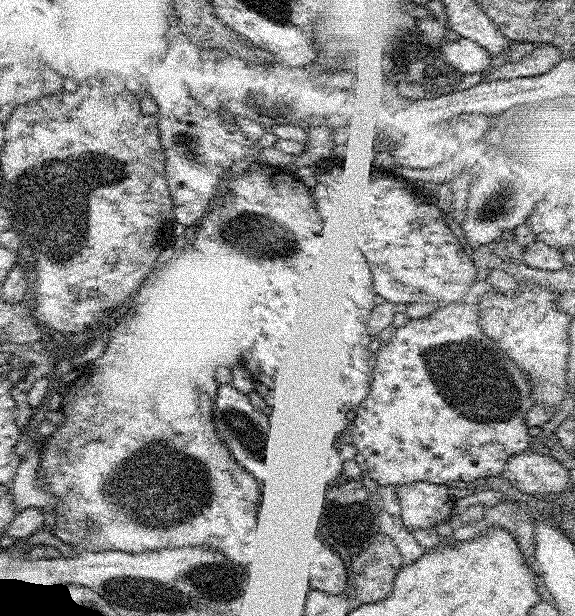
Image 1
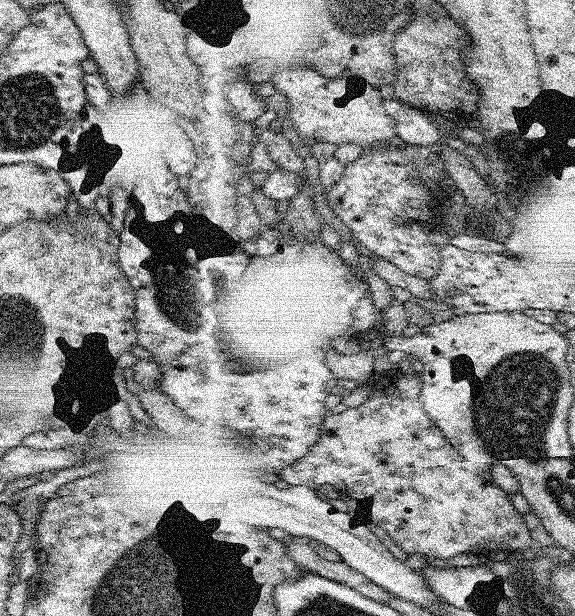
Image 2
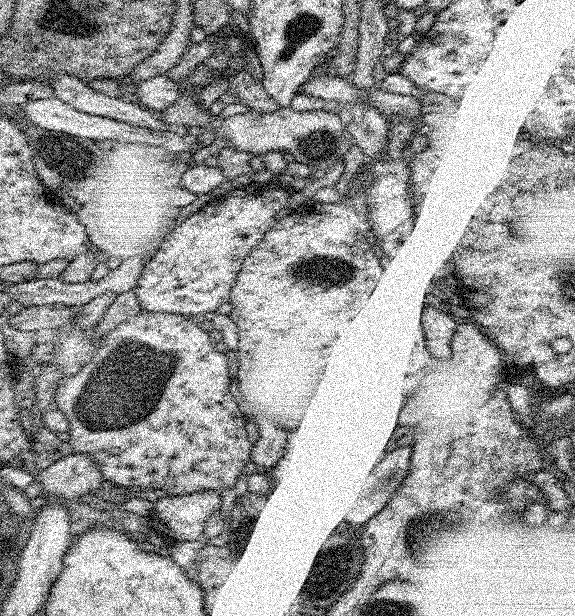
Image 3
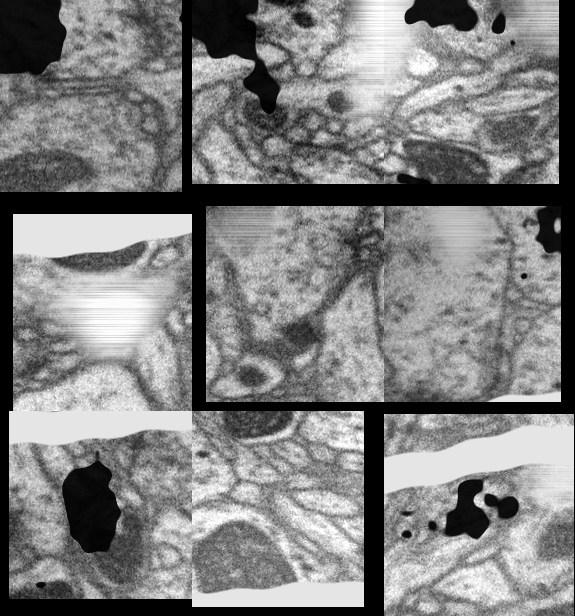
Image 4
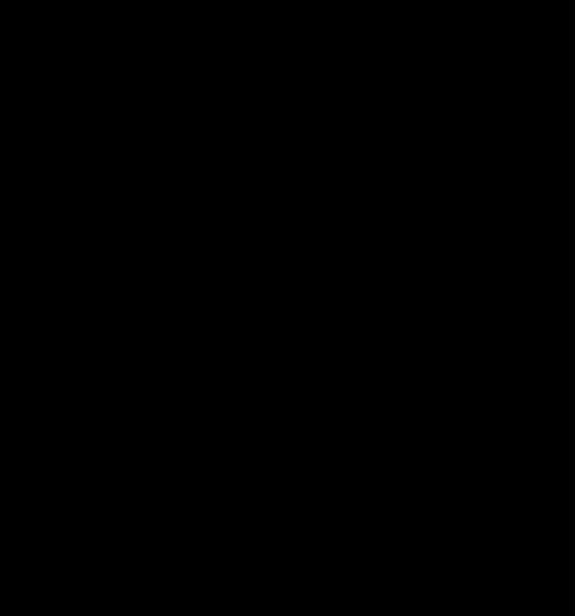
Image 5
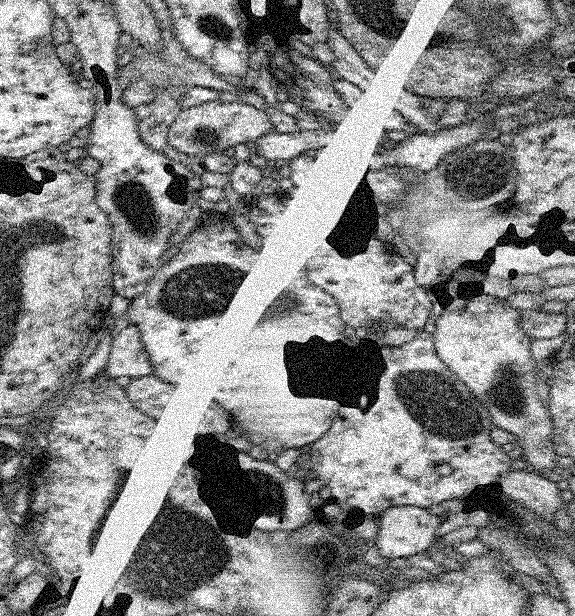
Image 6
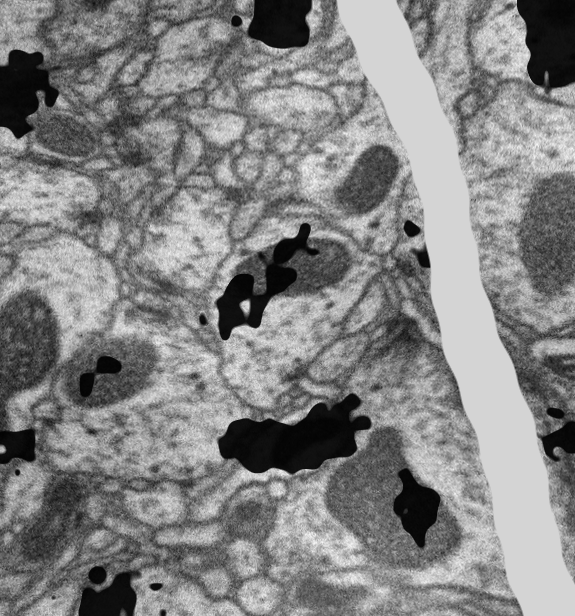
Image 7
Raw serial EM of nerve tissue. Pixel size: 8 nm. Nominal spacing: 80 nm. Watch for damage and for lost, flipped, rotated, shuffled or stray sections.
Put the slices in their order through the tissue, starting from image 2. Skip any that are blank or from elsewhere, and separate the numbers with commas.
2, 7, 6, 1, 3, 4

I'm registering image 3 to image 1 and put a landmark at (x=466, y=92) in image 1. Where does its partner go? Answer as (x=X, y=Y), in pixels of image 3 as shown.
(x=157, y=128)

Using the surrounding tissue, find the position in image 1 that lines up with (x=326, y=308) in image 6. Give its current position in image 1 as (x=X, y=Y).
(x=359, y=271)

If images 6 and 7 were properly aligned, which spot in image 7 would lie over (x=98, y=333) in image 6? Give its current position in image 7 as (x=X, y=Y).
(x=404, y=278)

